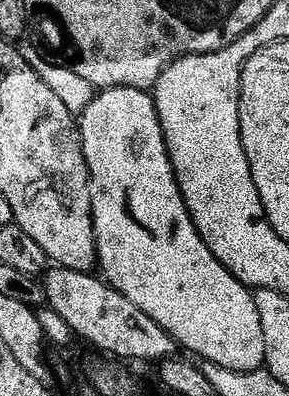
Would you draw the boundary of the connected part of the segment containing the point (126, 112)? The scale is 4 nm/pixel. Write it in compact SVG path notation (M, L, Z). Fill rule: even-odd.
M118 86L112 90L100 90L96 93L93 101L83 110L77 125L79 128L79 138L83 142L85 164L91 177L89 183L91 187L91 219L95 225L97 266L100 271L103 269L101 274L107 285L114 288L117 292L121 292L121 296L133 300L133 304L137 304L137 308L141 308L141 312L145 312L145 316L149 316L149 320L155 320L157 324L161 324L161 328L165 328L165 332L169 332L169 336L175 343L182 347L182 349L184 346L189 353L196 354L199 358L204 358L204 363L220 366L238 374L248 374L260 369L264 365L265 340L261 332L261 320L257 316L254 293L248 287L240 284L216 260L213 252L209 252L209 248L201 240L201 236L193 224L191 214L188 212L187 205L179 191L179 185L175 180L175 173L172 172L171 161L167 156L167 145L163 140L163 129L159 124L154 97L146 90L125 88L124 86Z

